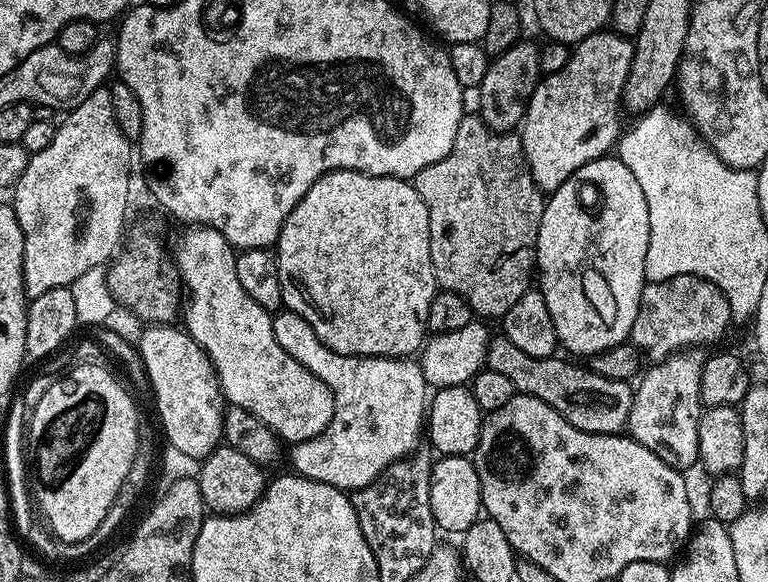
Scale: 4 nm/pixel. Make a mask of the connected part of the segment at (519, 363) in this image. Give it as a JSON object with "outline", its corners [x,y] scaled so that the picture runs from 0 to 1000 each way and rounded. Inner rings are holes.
{"outline":[[[646,574],[635,588],[635,615],[633,629],[638,636],[648,636],[648,643],[659,643],[664,656],[669,656],[673,675],[678,680],[694,680],[711,698],[727,704],[742,732],[753,732],[753,739],[763,739],[768,746],[811,744],[818,732],[818,713],[823,696],[824,662],[816,653],[784,649],[784,643],[773,643],[763,629],[755,632],[743,617],[729,619],[724,612],[711,615],[690,615],[681,601],[674,601],[669,588],[664,588],[655,574]]]}

